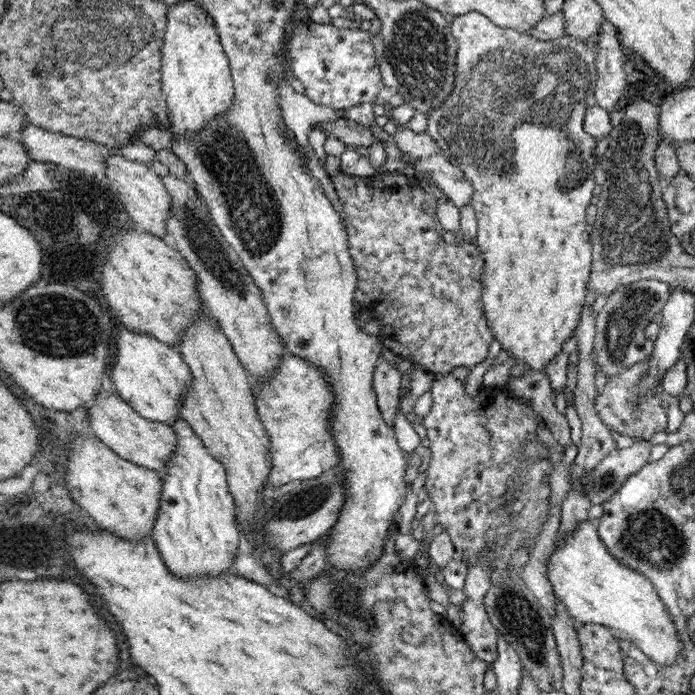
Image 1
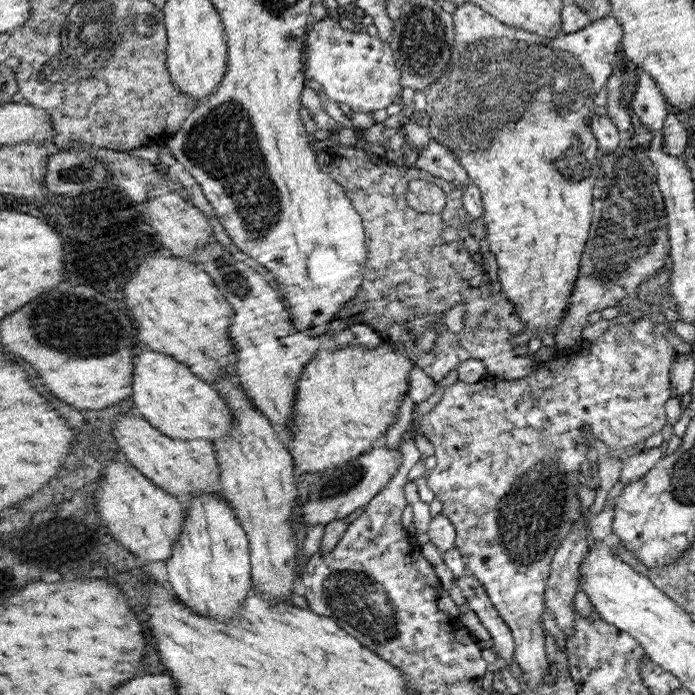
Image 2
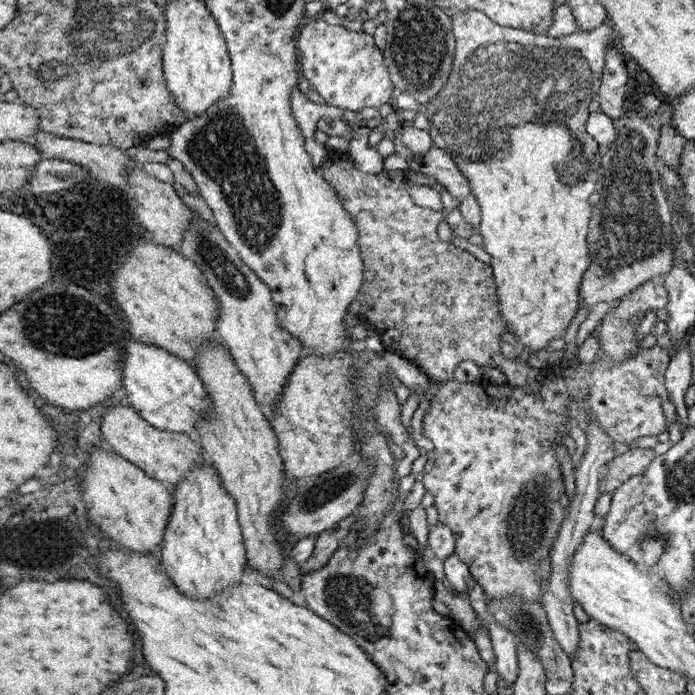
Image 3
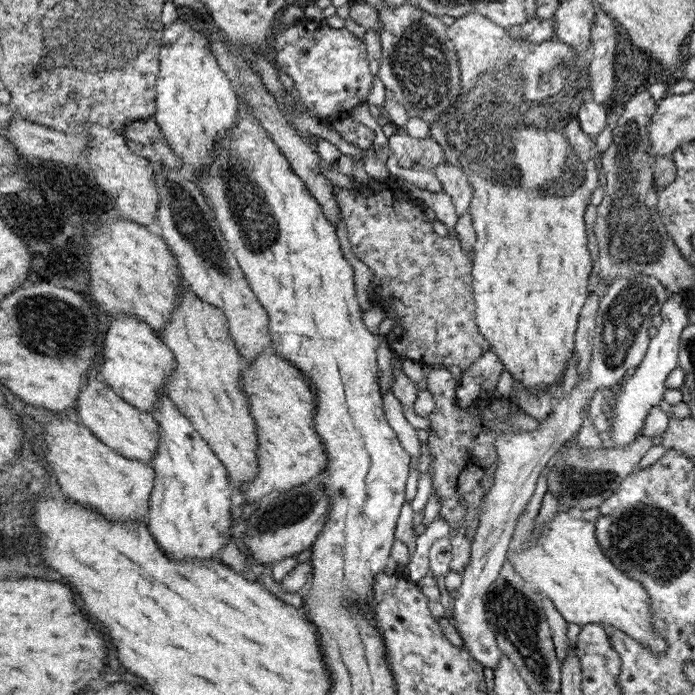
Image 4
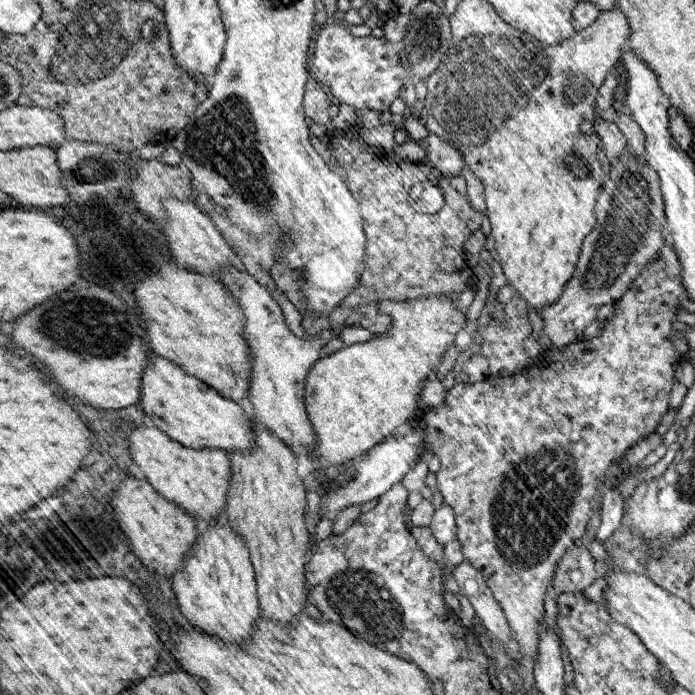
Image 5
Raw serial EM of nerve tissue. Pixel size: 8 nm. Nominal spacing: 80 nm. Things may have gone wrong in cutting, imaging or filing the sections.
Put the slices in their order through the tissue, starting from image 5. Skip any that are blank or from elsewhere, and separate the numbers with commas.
5, 2, 3, 1, 4

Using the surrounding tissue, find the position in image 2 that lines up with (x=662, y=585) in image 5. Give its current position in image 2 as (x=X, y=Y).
(x=662, y=585)

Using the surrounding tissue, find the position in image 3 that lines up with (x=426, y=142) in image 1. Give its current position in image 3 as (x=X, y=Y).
(x=426, y=142)

